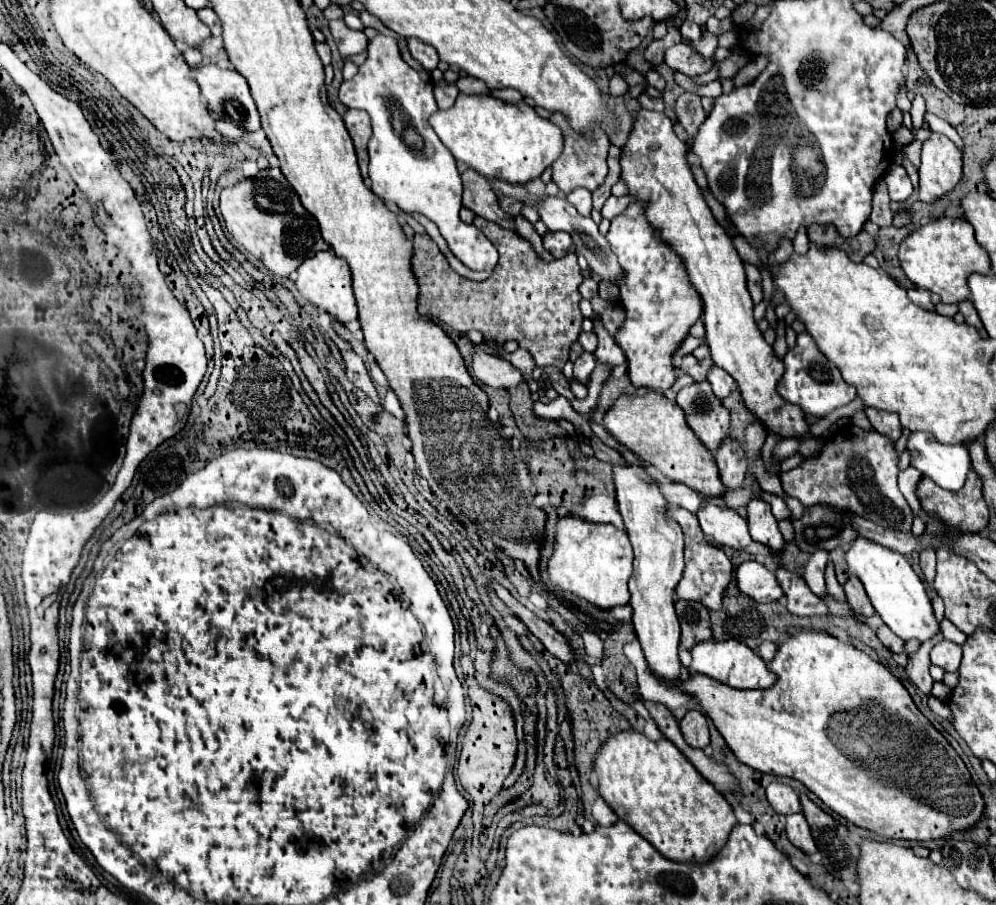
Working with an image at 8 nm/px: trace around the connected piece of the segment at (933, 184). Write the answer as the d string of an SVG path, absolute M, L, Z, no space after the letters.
M931 131L921 147L919 199L933 203L949 193L961 179L961 151L943 133Z

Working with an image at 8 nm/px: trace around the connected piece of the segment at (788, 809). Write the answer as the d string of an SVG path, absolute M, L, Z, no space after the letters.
M771 783L767 787L767 799L769 799L771 807L781 815L789 815L789 813L799 813L801 811L797 793L785 783Z

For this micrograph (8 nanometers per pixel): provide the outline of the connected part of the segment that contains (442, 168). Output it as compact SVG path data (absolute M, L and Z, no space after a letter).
M377 35L369 41L367 61L359 67L359 73L341 85L339 99L345 107L365 109L371 117L371 191L383 201L393 201L407 213L417 211L429 217L463 265L473 271L491 273L497 265L497 249L475 229L475 225L467 225L459 219L461 177L457 163L427 121L429 115L437 111L431 75L427 71L417 71L403 61L393 37Z

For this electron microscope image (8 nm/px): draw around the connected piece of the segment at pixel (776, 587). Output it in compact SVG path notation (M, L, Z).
M745 561L737 567L737 587L759 603L771 603L783 597L783 589L775 573L757 561Z

